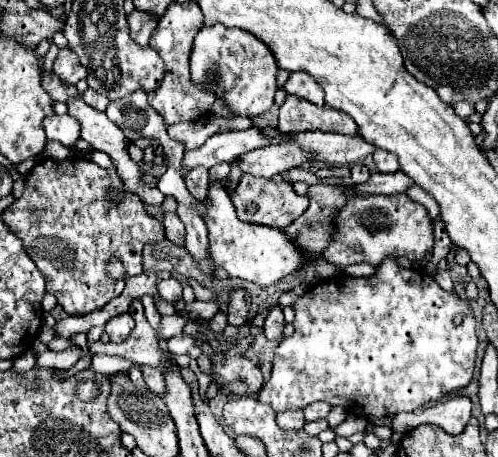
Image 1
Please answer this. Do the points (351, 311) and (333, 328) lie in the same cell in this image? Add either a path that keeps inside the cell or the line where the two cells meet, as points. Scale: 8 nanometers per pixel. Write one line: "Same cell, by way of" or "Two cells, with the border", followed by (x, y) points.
Same cell, by way of (345, 324)

